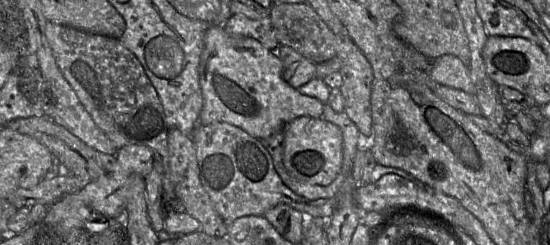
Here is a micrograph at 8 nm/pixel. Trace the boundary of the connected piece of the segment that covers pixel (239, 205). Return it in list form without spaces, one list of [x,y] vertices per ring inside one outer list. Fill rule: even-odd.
[[[226,122],[197,125],[191,134],[195,145],[200,181],[216,211],[226,225],[244,216],[264,216],[265,212],[278,204],[287,204],[303,213],[307,220],[329,219],[334,212],[334,198],[310,200],[292,191],[277,173],[273,158],[260,139],[243,129]]]

